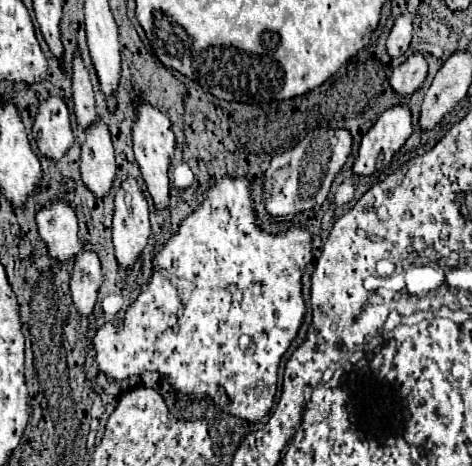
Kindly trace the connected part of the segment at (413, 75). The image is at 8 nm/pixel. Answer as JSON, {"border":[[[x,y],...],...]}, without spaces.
{"border":[[[414,52],[400,66],[392,68],[390,86],[400,94],[412,94],[424,84],[426,74],[428,74],[426,58],[420,52]]]}

